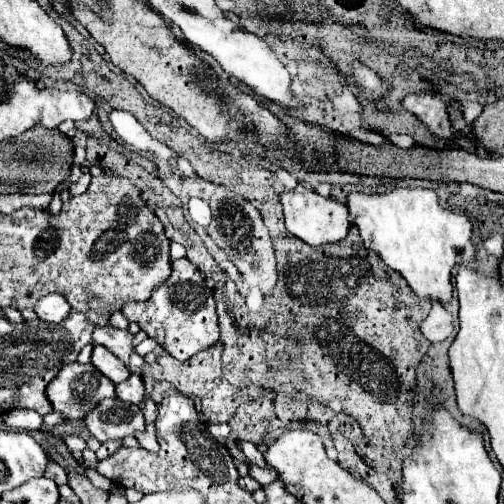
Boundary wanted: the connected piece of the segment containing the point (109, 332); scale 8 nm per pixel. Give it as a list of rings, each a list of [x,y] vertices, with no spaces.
[[[106,324],[102,328],[96,328],[94,334],[92,334],[92,342],[108,348],[116,358],[120,358],[126,364],[128,364],[128,354],[134,350],[132,334],[128,330],[114,328],[110,324]]]

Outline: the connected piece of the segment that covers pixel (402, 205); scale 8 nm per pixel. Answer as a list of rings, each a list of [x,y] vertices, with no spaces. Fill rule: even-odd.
[[[394,188],[384,194],[350,192],[346,198],[352,224],[358,226],[362,242],[374,250],[388,268],[400,272],[420,298],[448,302],[452,298],[452,266],[474,258],[472,222],[466,214],[444,210],[430,188]]]

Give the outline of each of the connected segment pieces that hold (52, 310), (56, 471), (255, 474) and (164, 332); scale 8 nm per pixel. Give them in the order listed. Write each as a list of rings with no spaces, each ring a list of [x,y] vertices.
[[[46,294],[46,296],[38,298],[38,304],[34,304],[34,312],[42,320],[58,324],[70,314],[70,304],[58,294]]]
[[[50,458],[50,464],[46,466],[44,476],[46,476],[46,478],[52,478],[56,484],[64,484],[64,482],[66,482],[66,472],[64,472],[64,468],[62,468],[58,462],[54,462],[52,458]]]
[[[250,464],[250,476],[252,476],[254,480],[258,480],[262,486],[266,486],[266,484],[270,484],[270,482],[274,482],[274,480],[278,478],[278,472],[276,472],[274,468],[270,468],[270,466],[260,468],[260,466]]]
[[[172,260],[172,274],[164,280],[146,302],[128,302],[122,314],[140,326],[148,338],[156,340],[168,354],[178,360],[188,360],[200,350],[206,350],[218,340],[218,318],[212,290],[204,284],[198,268],[188,260]]]

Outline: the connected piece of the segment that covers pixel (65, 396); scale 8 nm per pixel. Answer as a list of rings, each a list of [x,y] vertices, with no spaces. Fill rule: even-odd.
[[[70,362],[48,384],[46,396],[52,402],[54,410],[62,412],[66,420],[82,420],[102,398],[114,398],[116,394],[114,394],[114,382],[110,382],[102,372],[98,372],[94,364]]]

